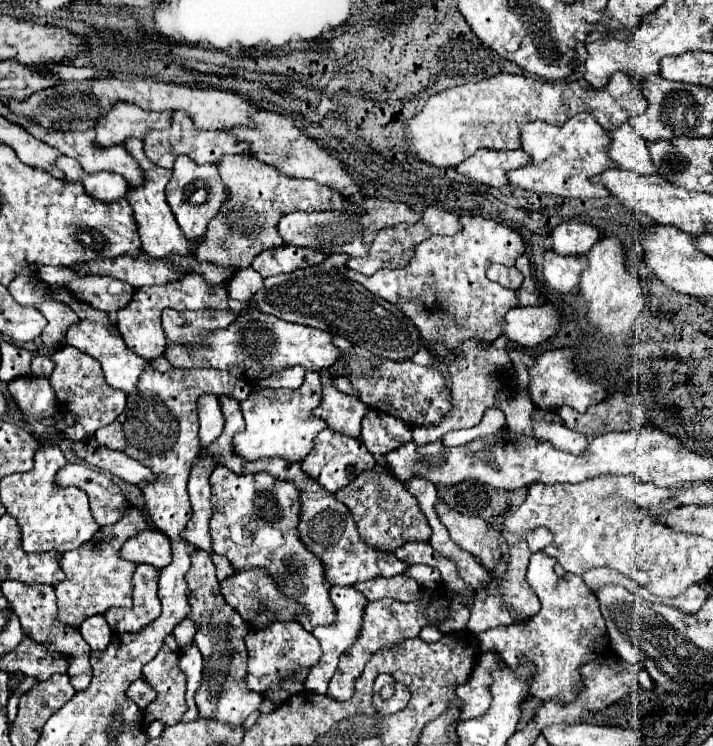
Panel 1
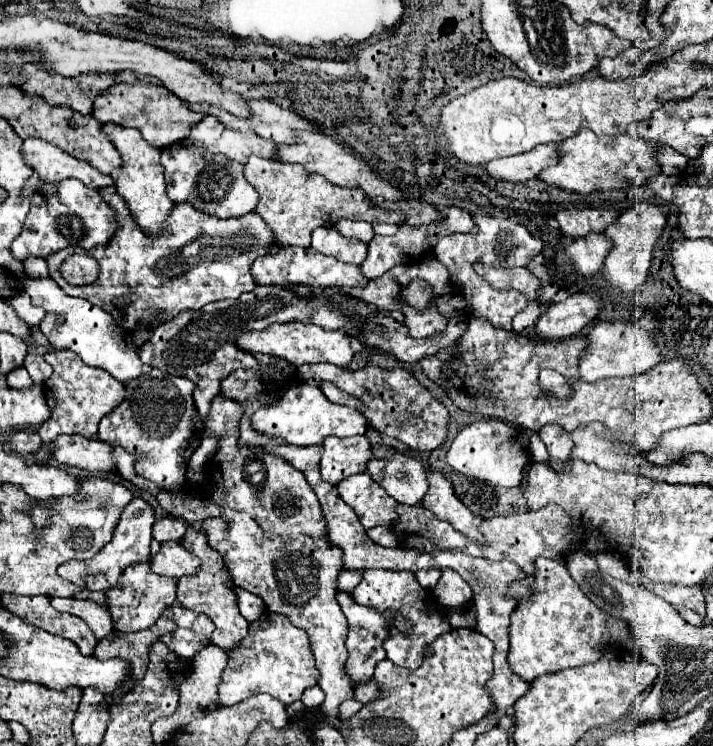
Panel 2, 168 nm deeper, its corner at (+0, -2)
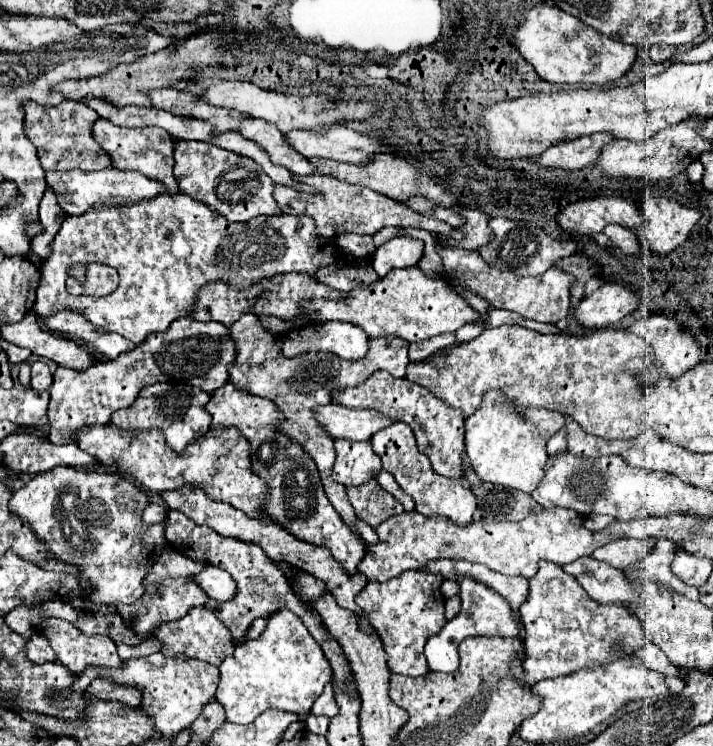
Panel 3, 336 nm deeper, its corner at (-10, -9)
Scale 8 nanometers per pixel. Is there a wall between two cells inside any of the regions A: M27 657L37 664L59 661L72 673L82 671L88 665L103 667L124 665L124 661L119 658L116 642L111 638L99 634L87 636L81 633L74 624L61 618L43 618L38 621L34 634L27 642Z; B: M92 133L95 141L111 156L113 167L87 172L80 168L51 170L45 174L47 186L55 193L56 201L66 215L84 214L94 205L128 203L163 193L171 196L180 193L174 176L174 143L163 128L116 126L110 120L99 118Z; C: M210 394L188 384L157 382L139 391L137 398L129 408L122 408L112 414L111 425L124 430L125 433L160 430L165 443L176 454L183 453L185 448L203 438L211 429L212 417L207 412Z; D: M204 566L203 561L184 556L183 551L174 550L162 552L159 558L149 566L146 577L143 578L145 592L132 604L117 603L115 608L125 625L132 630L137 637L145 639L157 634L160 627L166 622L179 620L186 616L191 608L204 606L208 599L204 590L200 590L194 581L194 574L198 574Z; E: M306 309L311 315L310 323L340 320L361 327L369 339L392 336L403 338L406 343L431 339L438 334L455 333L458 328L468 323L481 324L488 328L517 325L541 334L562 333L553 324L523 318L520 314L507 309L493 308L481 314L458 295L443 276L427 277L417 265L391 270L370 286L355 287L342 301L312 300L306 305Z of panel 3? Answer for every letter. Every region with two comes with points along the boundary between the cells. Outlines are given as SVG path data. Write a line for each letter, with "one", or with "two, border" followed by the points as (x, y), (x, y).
A: two, border (35, 631), (46, 639), (58, 660)
B: two, border (113, 167), (138, 171), (146, 177), (159, 181), (166, 192)
C: one
D: one
E: one

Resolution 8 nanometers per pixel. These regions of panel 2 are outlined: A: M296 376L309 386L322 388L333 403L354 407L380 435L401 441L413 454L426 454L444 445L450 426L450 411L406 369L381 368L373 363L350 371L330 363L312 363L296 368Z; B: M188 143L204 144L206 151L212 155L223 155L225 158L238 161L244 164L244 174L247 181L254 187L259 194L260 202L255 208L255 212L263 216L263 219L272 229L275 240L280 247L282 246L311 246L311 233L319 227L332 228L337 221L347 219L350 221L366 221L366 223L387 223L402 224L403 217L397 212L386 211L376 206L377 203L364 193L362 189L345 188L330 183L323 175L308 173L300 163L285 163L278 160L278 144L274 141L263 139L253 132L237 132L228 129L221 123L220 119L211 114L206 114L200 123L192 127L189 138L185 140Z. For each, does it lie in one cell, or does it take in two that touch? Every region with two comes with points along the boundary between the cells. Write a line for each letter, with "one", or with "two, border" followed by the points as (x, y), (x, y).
A: two, border (322, 387), (324, 383), (331, 383), (343, 393), (352, 397), (362, 411)
B: two, border (276, 159), (252, 155), (246, 164)

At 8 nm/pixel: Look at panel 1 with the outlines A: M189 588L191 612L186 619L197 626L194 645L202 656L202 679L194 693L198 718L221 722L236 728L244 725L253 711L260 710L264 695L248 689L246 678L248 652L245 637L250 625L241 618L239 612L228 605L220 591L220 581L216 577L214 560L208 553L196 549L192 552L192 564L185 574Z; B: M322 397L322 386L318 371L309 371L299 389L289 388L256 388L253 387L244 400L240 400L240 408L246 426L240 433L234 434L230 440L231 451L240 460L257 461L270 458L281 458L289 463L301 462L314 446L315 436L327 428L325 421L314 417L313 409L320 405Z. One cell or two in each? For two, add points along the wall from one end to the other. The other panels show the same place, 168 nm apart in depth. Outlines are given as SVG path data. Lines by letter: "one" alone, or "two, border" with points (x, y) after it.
A: one
B: one

